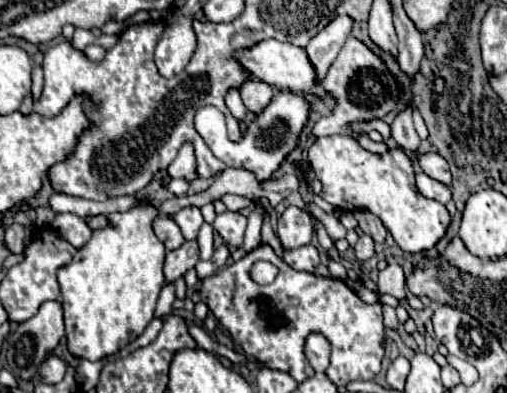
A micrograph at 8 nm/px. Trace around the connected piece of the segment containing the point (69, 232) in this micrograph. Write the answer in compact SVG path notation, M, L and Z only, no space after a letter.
M58 213L52 227L76 249L80 249L80 245L86 245L88 237L92 237L92 229L86 225L86 221L82 217L76 217L74 213Z

